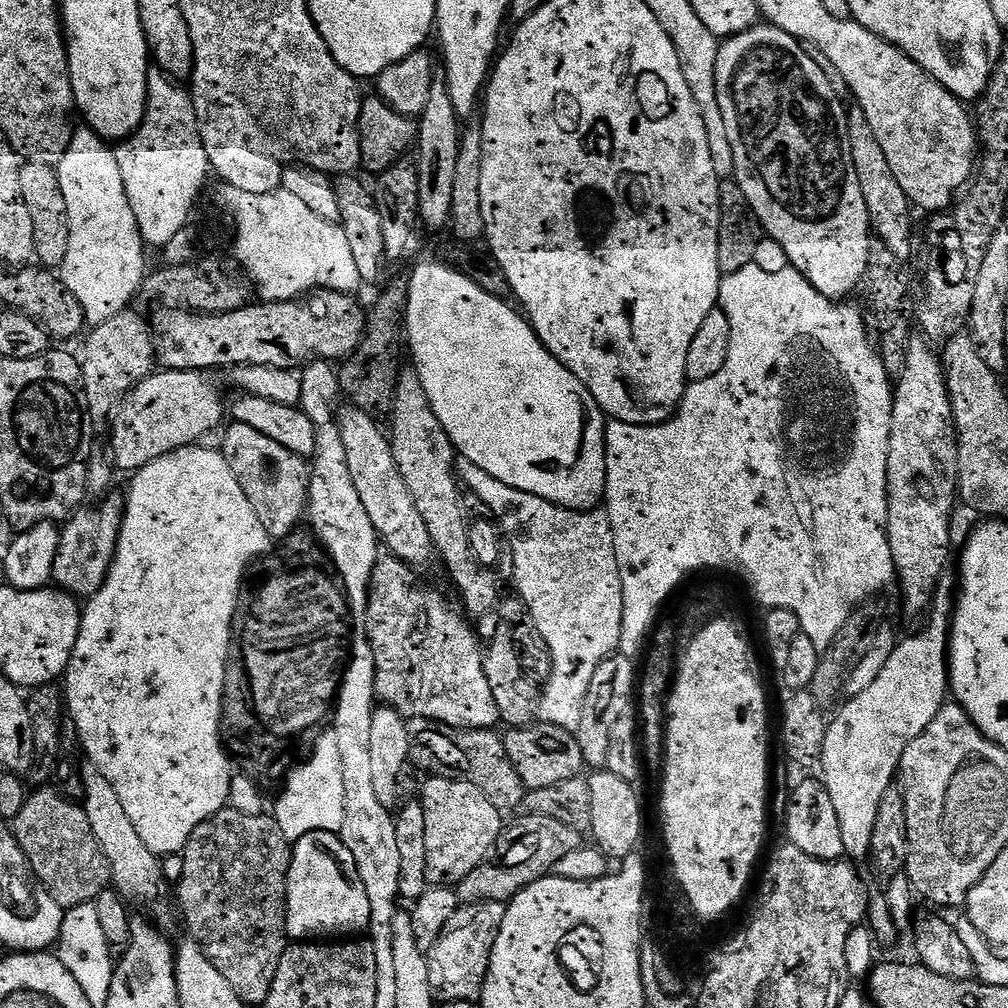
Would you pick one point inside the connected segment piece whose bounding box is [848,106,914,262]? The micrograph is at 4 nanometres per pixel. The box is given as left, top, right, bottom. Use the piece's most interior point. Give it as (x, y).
(890, 209)

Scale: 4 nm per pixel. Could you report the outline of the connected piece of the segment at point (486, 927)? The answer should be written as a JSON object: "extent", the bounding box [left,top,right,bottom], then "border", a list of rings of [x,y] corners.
{"extent":[426,902,506,1006],"border":[[[498,902],[457,907],[454,918],[450,918],[438,942],[426,953],[433,1000],[444,1006],[450,1002],[471,1005],[479,1001],[490,966],[490,954],[494,950],[498,930],[502,930],[502,918],[506,918],[506,907]]]}

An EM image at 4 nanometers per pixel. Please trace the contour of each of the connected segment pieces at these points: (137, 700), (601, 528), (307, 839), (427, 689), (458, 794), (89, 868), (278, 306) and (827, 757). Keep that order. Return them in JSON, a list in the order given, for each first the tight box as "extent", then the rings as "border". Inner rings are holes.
[{"extent":[62,446,274,857],"border":[[[193,446],[191,448],[179,448],[170,454],[166,454],[162,458],[154,458],[154,462],[150,462],[146,466],[142,466],[140,471],[131,477],[132,489],[126,492],[126,507],[124,509],[124,525],[120,528],[120,537],[118,538],[118,546],[116,547],[116,557],[112,563],[112,569],[108,571],[106,582],[102,586],[102,590],[98,590],[98,594],[94,594],[83,605],[82,615],[80,617],[80,633],[78,634],[78,642],[74,646],[74,654],[68,663],[68,670],[66,679],[62,684],[62,691],[66,697],[66,712],[74,718],[74,723],[77,726],[77,734],[79,736],[79,747],[84,747],[84,752],[88,755],[87,759],[92,763],[97,770],[102,774],[102,778],[106,778],[106,782],[110,782],[110,786],[114,786],[114,791],[117,792],[118,798],[122,798],[122,806],[126,810],[126,814],[130,817],[130,822],[134,822],[134,830],[138,830],[138,838],[142,838],[142,842],[146,842],[146,846],[153,852],[155,856],[166,857],[174,856],[184,851],[184,845],[187,844],[190,834],[194,834],[194,830],[202,824],[202,822],[210,819],[214,814],[223,811],[229,803],[230,790],[232,788],[232,800],[230,800],[230,807],[238,810],[242,814],[250,814],[251,816],[265,815],[266,808],[264,808],[264,796],[261,785],[257,784],[255,780],[243,774],[237,774],[232,780],[232,766],[231,759],[223,746],[223,741],[220,739],[220,722],[221,722],[221,702],[224,700],[225,688],[225,671],[229,666],[229,649],[233,647],[233,631],[234,621],[238,616],[238,608],[236,610],[236,603],[238,605],[242,600],[242,593],[240,594],[240,587],[243,589],[246,584],[246,577],[249,575],[250,569],[248,567],[255,565],[261,558],[269,555],[270,549],[273,547],[274,541],[268,535],[266,526],[262,526],[262,522],[258,522],[258,514],[254,514],[254,506],[250,506],[250,498],[246,498],[246,494],[242,490],[242,486],[238,482],[238,478],[234,478],[234,470],[230,470],[230,462],[226,462],[223,451],[212,448],[200,448],[204,446]]]},{"extent":[456,457,624,734],"border":[[[464,457],[457,459],[456,470],[459,481],[464,483],[466,488],[468,486],[476,498],[484,496],[479,503],[496,515],[492,515],[495,523],[507,547],[508,544],[512,547],[512,568],[516,588],[520,591],[529,614],[532,615],[531,623],[536,626],[538,633],[542,634],[552,655],[552,673],[548,676],[544,697],[538,700],[539,719],[545,724],[558,726],[574,734],[582,723],[586,694],[590,690],[590,682],[594,682],[598,666],[602,666],[604,660],[620,647],[624,609],[622,574],[618,570],[618,558],[614,554],[614,530],[608,521],[608,513],[604,510],[572,512],[568,508],[560,508],[534,494],[514,490],[514,486],[506,486],[506,482],[498,482],[498,478],[486,474],[486,470],[475,466],[474,462]]]},{"extent":[288,831,370,942],"border":[[[318,831],[298,838],[292,844],[292,861],[288,875],[289,941],[308,942],[313,938],[352,938],[367,933],[370,922],[370,898],[358,878],[354,854],[335,832]]]},{"extent":[366,554,500,726],"border":[[[391,554],[381,555],[374,566],[366,619],[376,667],[377,701],[414,720],[431,720],[453,726],[478,726],[484,720],[495,720],[500,724],[498,704],[483,669],[485,649],[482,642],[480,644],[477,629],[471,623],[467,624],[469,621],[459,607],[448,605],[442,593],[435,592],[428,584],[420,584],[416,572],[413,565]]]},{"extent":[422,776,502,885],"border":[[[441,776],[425,779],[422,803],[426,814],[426,874],[429,885],[461,884],[479,864],[489,859],[502,835],[502,813],[474,786],[465,780],[447,780]]]},{"extent":[11,787,112,909],"border":[[[40,787],[44,788],[33,791],[18,818],[11,821],[12,834],[18,846],[22,846],[39,887],[41,884],[48,891],[57,909],[91,904],[109,891],[112,883],[106,854],[98,846],[94,830],[90,830],[90,818],[86,818],[83,807],[75,799],[61,795],[55,787]]]},{"extent":[150,290,369,373],"border":[[[317,290],[307,298],[249,303],[237,312],[195,313],[180,306],[164,306],[156,317],[151,317],[150,327],[156,335],[154,343],[159,363],[173,372],[207,373],[208,368],[235,370],[241,364],[296,370],[313,363],[314,358],[324,362],[343,362],[356,354],[369,321],[369,313],[356,299],[347,292]]]},{"extent":[818,591,954,861],"border":[[[937,591],[930,615],[927,617],[928,625],[917,636],[908,636],[905,640],[903,637],[897,643],[896,649],[886,666],[883,667],[881,674],[871,683],[870,689],[841,703],[835,715],[828,720],[826,742],[822,746],[818,772],[821,772],[819,775],[830,794],[830,802],[834,802],[834,810],[838,813],[838,827],[842,830],[844,855],[849,861],[867,861],[871,857],[878,810],[882,806],[882,798],[886,798],[889,788],[893,787],[897,779],[902,754],[906,754],[906,746],[910,746],[910,742],[914,742],[914,738],[918,738],[930,726],[930,722],[934,722],[934,718],[949,699],[948,657],[950,655],[950,617],[954,612],[954,596],[953,593],[951,596],[950,593],[944,591]]]}]

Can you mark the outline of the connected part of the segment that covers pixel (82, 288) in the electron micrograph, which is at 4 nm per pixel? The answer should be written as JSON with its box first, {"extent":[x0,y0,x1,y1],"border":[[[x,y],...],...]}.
{"extent":[55,126,146,328],"border":[[[87,126],[73,131],[72,141],[55,165],[58,182],[62,186],[62,198],[66,198],[66,214],[70,218],[70,250],[66,250],[66,262],[58,270],[65,286],[78,298],[84,308],[85,321],[92,328],[110,322],[118,313],[125,311],[128,304],[141,291],[146,269],[144,251],[146,245],[138,230],[134,210],[130,210],[130,198],[126,198],[126,182],[122,182],[122,170],[118,170],[118,158],[109,141]]]}

